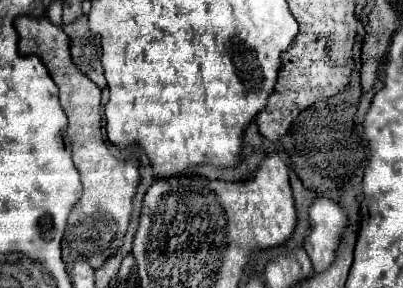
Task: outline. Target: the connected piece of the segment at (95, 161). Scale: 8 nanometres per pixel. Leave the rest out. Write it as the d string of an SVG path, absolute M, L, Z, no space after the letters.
M20 18L16 26L20 54L36 54L48 68L52 80L60 88L60 104L68 116L68 136L72 140L72 160L82 176L84 194L74 206L64 234L62 256L66 264L74 260L86 260L94 270L102 268L106 258L114 256L128 232L132 216L132 200L140 182L136 156L120 160L112 154L102 138L102 116L100 116L100 88L84 76L70 60L70 40L56 28L48 18Z

